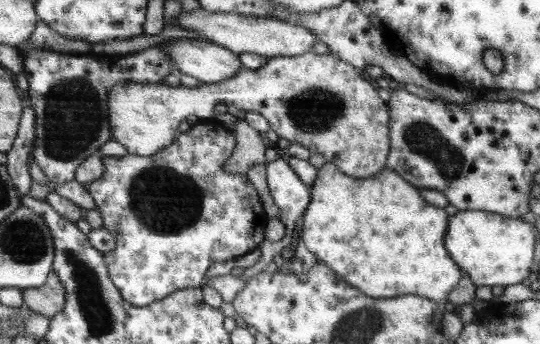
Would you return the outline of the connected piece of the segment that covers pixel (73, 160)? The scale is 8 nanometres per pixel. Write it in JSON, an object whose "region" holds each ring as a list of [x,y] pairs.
{"region":[[[35,46],[22,49],[24,72],[29,89],[26,91],[31,108],[35,110],[35,149],[32,160],[48,181],[62,185],[75,180],[79,165],[102,145],[113,139],[110,121],[109,95],[121,82],[140,84],[165,83],[165,77],[174,73],[173,62],[163,46],[151,47],[117,63],[101,63],[91,57],[75,57]]]}

